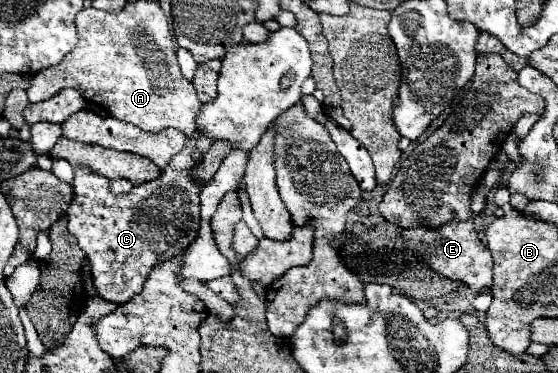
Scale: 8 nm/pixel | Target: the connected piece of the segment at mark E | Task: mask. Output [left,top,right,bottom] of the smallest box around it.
[402,222,492,290]

